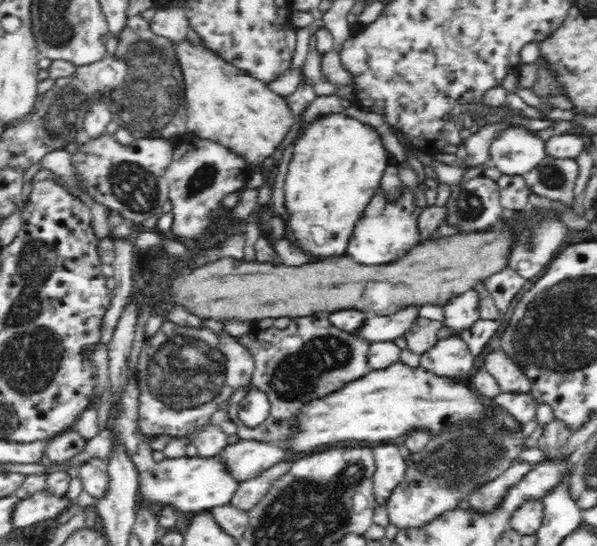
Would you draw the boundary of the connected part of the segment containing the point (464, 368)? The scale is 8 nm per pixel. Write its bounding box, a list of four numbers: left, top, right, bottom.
[419,334,474,377]

